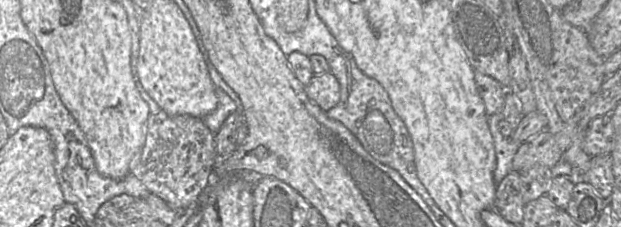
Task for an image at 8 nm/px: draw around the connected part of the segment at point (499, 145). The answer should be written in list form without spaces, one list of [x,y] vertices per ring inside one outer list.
[[[495,113],[488,117],[488,126],[491,132],[496,154],[496,167],[494,170],[494,181],[496,185],[512,171],[512,160],[523,142],[518,142],[512,137],[504,137],[499,129],[498,123],[503,119],[501,113]]]

